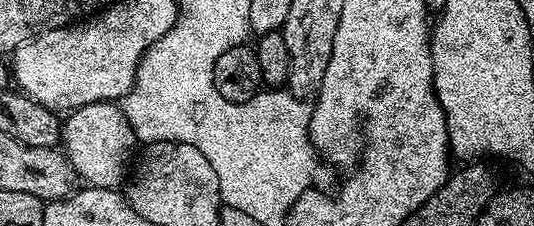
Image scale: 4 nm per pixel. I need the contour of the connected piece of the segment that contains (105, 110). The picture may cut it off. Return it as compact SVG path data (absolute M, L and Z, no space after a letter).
M116 103L83 105L64 119L62 128L61 148L82 181L87 180L86 183L94 189L116 189L126 179L137 139L128 118Z

